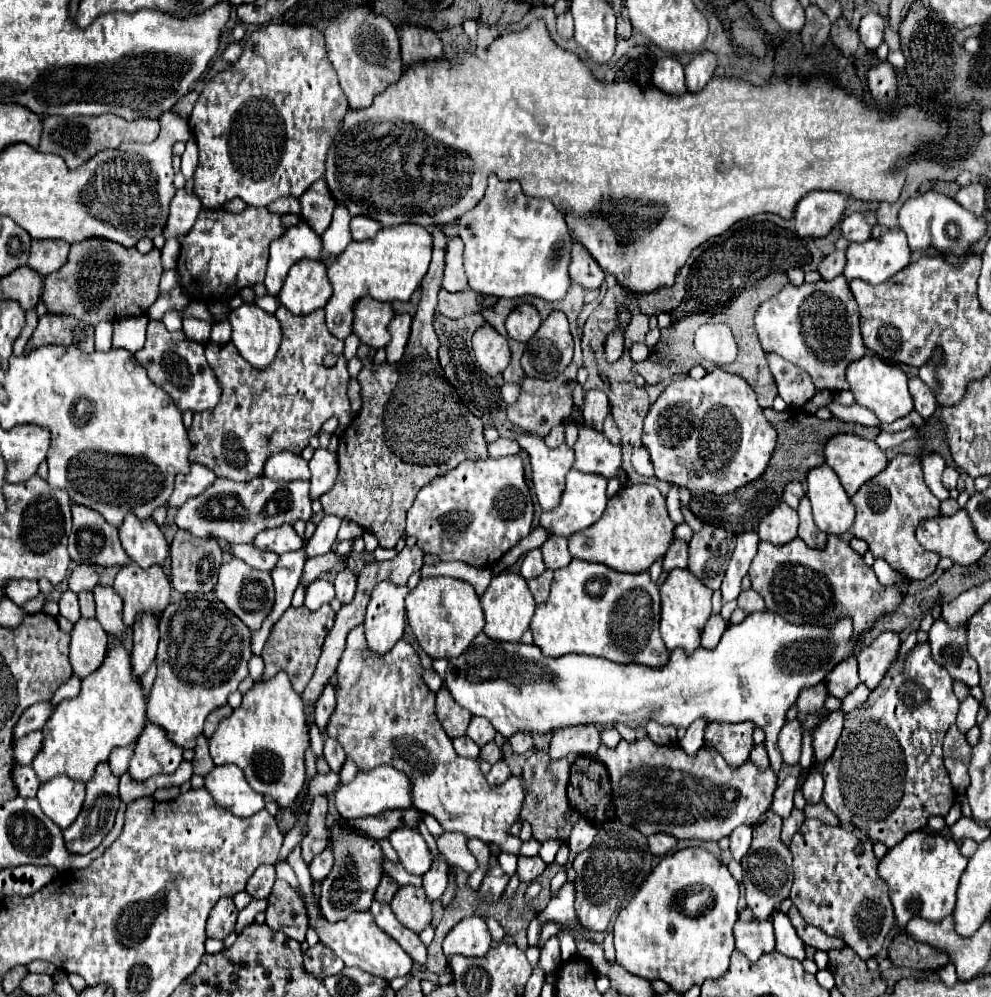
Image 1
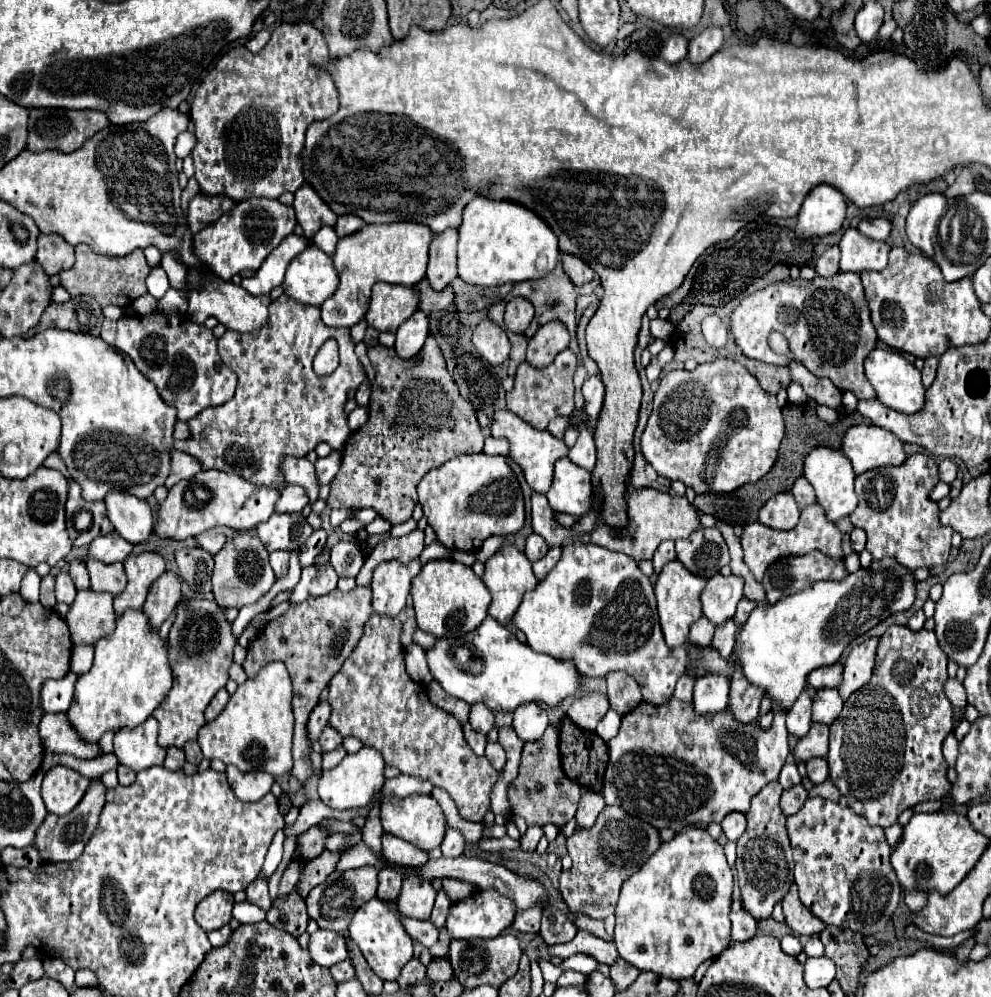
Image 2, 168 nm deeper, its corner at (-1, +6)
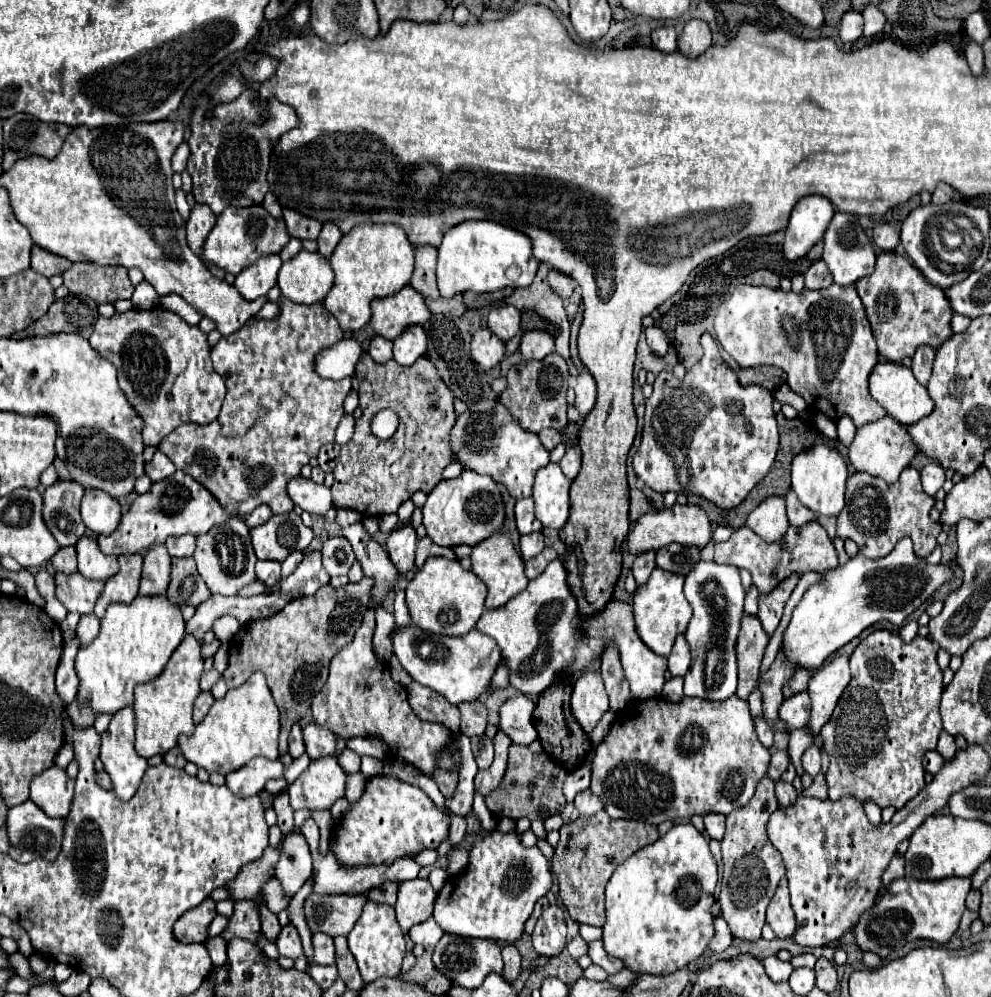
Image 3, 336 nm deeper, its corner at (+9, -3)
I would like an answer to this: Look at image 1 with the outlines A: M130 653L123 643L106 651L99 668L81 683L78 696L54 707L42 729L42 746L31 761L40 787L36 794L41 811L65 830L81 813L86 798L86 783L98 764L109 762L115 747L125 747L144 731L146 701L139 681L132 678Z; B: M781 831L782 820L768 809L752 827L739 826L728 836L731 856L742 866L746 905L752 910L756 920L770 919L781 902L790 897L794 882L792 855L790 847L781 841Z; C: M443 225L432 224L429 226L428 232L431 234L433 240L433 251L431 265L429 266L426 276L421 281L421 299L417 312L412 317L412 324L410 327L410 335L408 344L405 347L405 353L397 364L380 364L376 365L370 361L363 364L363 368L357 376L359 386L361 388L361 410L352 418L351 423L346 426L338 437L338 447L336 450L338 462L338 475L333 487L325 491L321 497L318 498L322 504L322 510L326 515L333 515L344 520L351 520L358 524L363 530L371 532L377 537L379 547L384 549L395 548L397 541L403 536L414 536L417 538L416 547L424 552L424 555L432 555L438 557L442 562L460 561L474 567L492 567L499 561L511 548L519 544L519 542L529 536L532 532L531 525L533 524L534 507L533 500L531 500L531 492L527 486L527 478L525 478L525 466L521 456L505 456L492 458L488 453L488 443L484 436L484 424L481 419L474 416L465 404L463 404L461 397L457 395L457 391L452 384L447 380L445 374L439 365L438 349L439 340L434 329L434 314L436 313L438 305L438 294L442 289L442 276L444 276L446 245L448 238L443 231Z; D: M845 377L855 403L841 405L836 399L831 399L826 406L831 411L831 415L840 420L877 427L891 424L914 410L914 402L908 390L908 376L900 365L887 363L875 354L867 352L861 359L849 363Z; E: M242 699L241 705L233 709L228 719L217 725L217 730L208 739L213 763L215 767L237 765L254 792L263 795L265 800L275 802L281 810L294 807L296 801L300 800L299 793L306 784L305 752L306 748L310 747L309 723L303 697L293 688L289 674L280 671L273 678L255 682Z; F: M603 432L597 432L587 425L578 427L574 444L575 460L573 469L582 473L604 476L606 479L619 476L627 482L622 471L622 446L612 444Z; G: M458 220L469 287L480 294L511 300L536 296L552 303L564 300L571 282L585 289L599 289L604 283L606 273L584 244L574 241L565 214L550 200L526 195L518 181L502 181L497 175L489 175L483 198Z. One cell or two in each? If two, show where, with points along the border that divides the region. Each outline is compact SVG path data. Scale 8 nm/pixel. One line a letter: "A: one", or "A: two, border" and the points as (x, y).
A: two, border (85, 784), (73, 780), (67, 775), (57, 775), (40, 785)
B: two, border (752, 826), (751, 842), (740, 863)
C: two, border (490, 457), (464, 459), (427, 483), (416, 494), (406, 512), (405, 534)
D: two, border (855, 403), (859, 403), (869, 409), (879, 420), (880, 424)
E: one
F: one
G: two, border (574, 241), (568, 266), (568, 274), (572, 281)

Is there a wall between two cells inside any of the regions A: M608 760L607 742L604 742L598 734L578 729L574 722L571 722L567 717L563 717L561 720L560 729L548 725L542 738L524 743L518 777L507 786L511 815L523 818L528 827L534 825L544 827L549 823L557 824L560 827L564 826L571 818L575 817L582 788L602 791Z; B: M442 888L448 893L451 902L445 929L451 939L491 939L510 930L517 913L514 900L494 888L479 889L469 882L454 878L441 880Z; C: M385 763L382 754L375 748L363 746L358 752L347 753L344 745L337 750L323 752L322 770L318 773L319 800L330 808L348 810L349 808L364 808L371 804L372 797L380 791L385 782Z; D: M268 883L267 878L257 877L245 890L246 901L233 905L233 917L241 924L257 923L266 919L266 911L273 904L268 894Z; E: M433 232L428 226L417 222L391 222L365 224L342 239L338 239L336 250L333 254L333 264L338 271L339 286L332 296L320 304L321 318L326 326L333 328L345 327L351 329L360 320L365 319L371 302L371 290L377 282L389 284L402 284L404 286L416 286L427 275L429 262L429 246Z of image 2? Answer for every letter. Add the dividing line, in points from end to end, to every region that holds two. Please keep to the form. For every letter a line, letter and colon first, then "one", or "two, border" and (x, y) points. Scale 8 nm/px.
A: two, border (559, 729), (558, 749), (561, 768), (581, 788)
B: two, border (475, 887), (466, 897), (453, 903)
C: two, border (347, 753), (334, 766), (322, 769)
D: two, border (246, 901), (261, 907), (265, 911)
E: one

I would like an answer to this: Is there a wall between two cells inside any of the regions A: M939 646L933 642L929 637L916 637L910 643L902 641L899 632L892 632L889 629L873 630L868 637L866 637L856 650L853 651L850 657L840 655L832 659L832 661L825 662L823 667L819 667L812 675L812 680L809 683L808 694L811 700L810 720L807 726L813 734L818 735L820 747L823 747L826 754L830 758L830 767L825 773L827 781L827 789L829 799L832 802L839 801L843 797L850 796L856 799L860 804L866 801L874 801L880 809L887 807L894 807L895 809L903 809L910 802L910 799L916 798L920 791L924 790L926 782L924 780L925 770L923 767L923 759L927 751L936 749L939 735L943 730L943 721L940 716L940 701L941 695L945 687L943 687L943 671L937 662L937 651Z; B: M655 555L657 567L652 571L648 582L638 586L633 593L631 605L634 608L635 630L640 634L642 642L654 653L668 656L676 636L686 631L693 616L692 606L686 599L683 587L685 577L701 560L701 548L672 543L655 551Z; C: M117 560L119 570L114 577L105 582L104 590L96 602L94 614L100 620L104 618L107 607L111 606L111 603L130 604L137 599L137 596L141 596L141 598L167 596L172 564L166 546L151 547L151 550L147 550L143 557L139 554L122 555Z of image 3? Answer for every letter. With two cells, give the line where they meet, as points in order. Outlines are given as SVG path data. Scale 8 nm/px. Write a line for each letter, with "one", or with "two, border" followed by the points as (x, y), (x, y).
A: two, border (850, 657), (849, 669), (851, 679), (837, 700), (829, 718), (818, 731), (818, 734)
B: two, border (657, 567), (679, 574), (684, 578)
C: two, border (143, 557), (138, 584), (139, 595)

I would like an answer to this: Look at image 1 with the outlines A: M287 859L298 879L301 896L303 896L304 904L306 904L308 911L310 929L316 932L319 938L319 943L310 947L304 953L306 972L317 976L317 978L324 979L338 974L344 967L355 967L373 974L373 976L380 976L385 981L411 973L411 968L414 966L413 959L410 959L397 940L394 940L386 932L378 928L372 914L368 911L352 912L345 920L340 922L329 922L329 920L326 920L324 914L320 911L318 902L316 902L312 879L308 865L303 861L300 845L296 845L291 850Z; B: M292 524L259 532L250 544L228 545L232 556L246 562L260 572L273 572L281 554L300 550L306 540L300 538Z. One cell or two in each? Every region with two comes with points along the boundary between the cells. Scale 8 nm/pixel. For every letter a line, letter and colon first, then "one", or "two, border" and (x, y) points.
A: two, border (319, 943), (326, 945), (342, 961), (344, 966)
B: two, border (252, 545), (262, 551), (274, 551), (279, 555)

